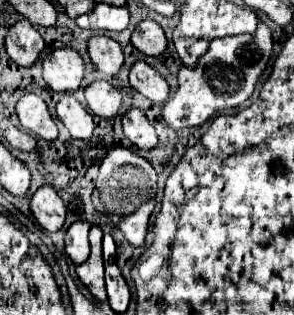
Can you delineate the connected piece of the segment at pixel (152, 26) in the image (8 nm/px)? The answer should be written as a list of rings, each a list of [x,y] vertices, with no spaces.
[[[141,21],[131,33],[131,43],[141,53],[151,55],[151,57],[161,55],[165,51],[165,47],[167,47],[165,33],[155,21]]]

